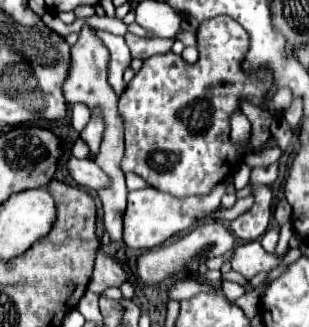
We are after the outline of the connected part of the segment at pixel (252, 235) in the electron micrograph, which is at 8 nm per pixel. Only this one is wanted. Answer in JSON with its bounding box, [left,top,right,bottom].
[230,184,274,242]

